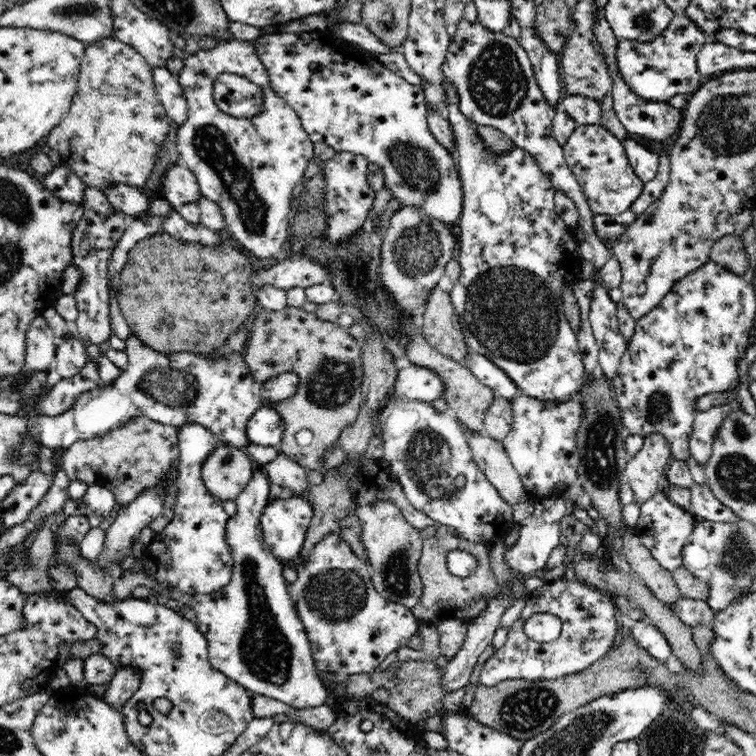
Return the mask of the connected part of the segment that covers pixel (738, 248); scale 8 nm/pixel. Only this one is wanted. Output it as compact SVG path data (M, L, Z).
M734 235L723 236L721 239L716 240L710 248L708 258L741 277L750 268L748 253L744 249L744 239L737 238Z

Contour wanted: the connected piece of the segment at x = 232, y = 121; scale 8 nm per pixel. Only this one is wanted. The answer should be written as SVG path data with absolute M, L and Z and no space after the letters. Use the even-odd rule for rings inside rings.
M228 39L220 41L210 49L200 49L193 55L188 54L178 75L178 83L188 103L188 118L177 130L177 151L182 164L197 179L202 196L218 203L222 211L223 222L232 237L246 250L260 258L270 258L282 250L289 234L291 200L294 186L303 180L308 160L314 157L314 145L302 126L296 111L271 90L267 82L266 67L255 54L252 42ZM222 73L239 74L263 90L263 109L258 116L246 118L235 117L222 112L216 105L213 84Z

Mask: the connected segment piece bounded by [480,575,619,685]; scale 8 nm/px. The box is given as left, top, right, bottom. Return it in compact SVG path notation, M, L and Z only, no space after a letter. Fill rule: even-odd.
M570 575L545 582L527 597L517 621L508 628L506 643L484 663L480 670L482 685L496 685L504 679L527 681L554 680L586 670L611 652L614 636L618 636L618 610L609 593L580 582ZM536 613L550 613L562 621L562 632L553 642L536 642L528 638L523 624Z

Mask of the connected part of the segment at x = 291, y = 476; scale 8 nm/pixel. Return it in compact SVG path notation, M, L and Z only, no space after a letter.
M280 453L272 462L268 462L261 468L271 484L289 488L292 495L306 494L311 486L308 483L308 470L284 454Z

